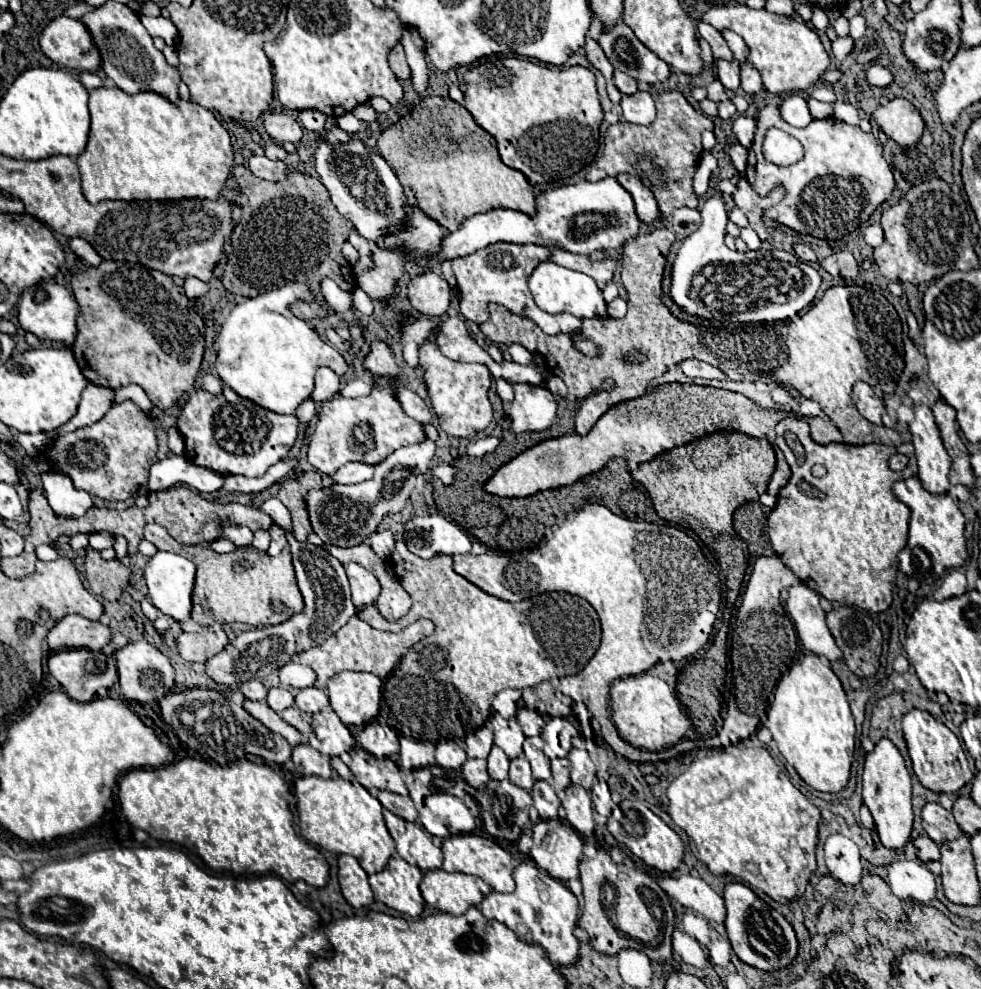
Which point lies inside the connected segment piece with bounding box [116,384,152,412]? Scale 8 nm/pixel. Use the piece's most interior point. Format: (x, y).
(133, 392)

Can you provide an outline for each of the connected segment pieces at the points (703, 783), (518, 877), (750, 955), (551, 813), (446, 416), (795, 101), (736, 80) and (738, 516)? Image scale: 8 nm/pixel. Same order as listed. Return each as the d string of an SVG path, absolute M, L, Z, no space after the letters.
M741 742L733 745L733 750L698 748L675 758L684 764L684 771L666 790L666 796L670 798L668 814L672 822L694 842L696 858L704 862L712 874L728 872L766 892L776 902L800 898L816 870L820 810L792 786L784 768L774 762L768 750L764 747L747 748Z
M520 864L514 870L516 890L512 894L490 892L480 902L480 912L488 920L498 920L506 924L518 938L526 940L528 944L538 944L544 948L548 960L554 966L574 966L578 964L580 956L580 942L574 936L574 928L578 922L578 898L568 890L564 882L554 880L544 870L532 864Z
M740 882L728 884L724 890L724 904L728 910L726 914L728 940L742 962L758 970L772 972L778 968L786 968L796 958L798 940L790 922L780 912L776 912L770 904L758 898L746 884Z
M536 780L530 794L534 798L534 808L538 810L538 814L540 814L542 820L548 820L548 818L556 818L558 816L560 800L558 800L554 788L546 780Z
M426 340L420 348L420 366L426 376L428 396L434 406L434 414L440 420L440 428L456 438L472 438L492 422L492 404L488 390L492 386L490 370L484 364L462 364L450 360L434 348L434 340Z
M788 96L780 106L780 114L788 124L792 124L796 128L804 128L806 124L812 122L808 104L802 96Z
M734 58L730 62L718 60L718 80L724 84L728 90L738 90L740 88L740 62Z
M760 502L745 503L734 512L734 530L742 540L746 540L752 556L774 556L776 552L770 546L766 534L768 522L762 512Z

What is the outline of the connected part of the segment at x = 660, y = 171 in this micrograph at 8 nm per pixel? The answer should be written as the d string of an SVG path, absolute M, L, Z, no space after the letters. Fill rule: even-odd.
M668 90L654 96L656 120L648 126L636 126L630 122L616 122L606 130L606 148L596 166L588 172L588 180L596 182L608 176L632 174L640 178L656 196L664 218L672 216L676 208L698 208L698 196L694 194L692 180L702 154L700 134L712 130L714 124L702 112L694 110L680 90ZM656 176L656 180L654 180ZM656 182L656 184L652 184Z

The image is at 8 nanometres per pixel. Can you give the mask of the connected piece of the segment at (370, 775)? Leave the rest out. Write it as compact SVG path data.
M354 748L349 754L352 756L349 767L355 780L364 788L390 790L400 796L408 796L408 790L400 778L400 770L390 758L378 760L362 748Z

